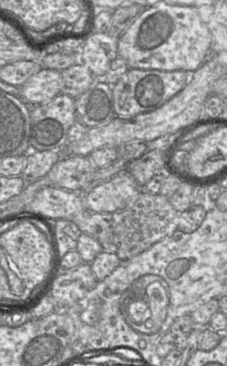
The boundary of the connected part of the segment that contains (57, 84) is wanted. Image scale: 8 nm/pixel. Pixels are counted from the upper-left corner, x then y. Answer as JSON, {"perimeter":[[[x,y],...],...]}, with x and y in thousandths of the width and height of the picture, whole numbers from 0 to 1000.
{"perimeter":[[[181,186],[88,240],[88,268],[115,281],[211,281],[273,246],[269,194]]]}

